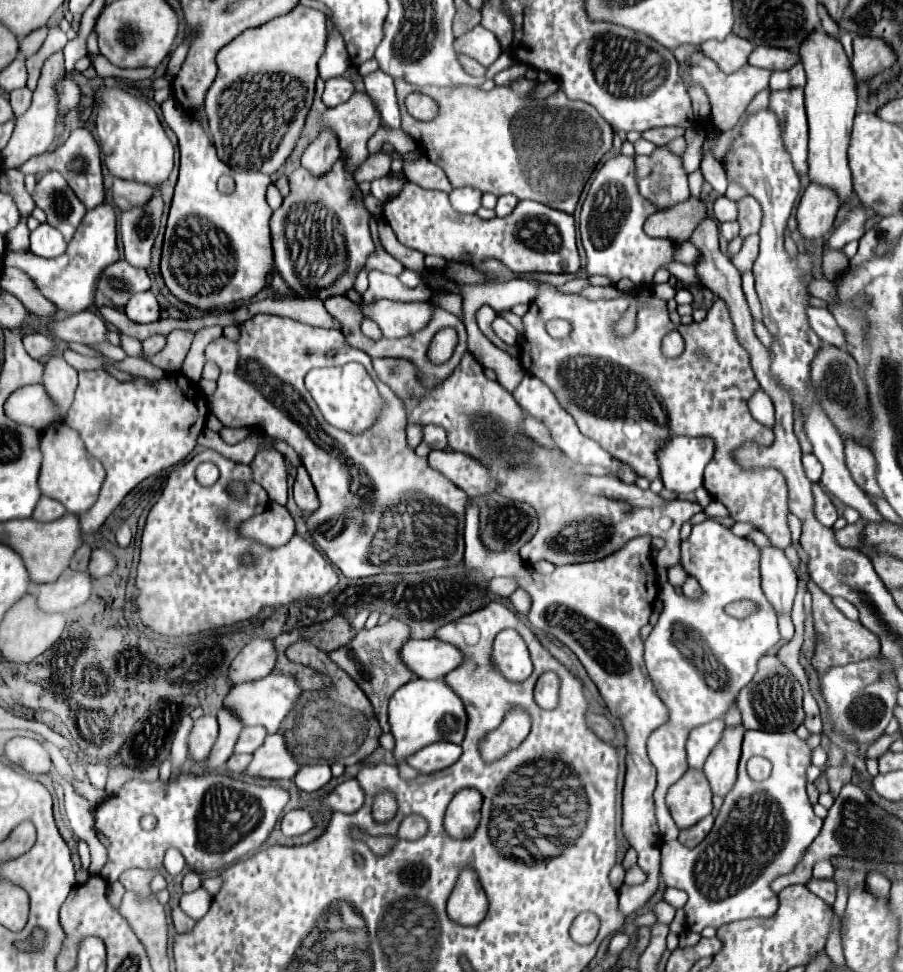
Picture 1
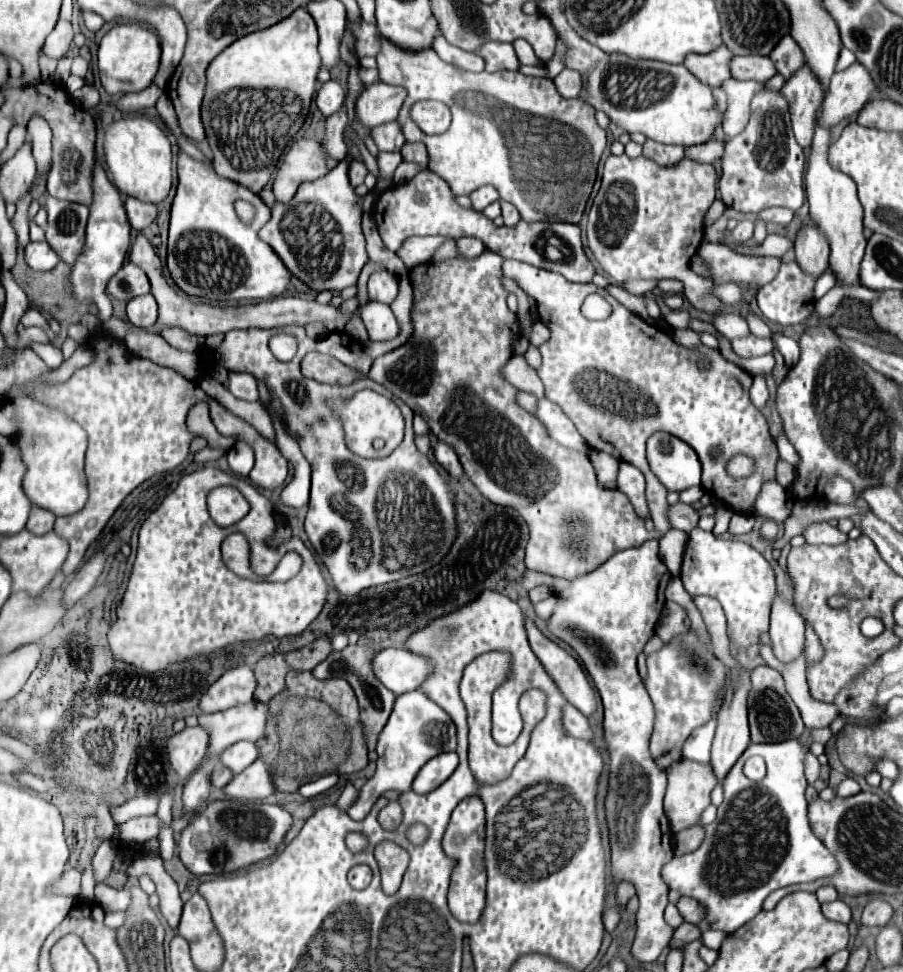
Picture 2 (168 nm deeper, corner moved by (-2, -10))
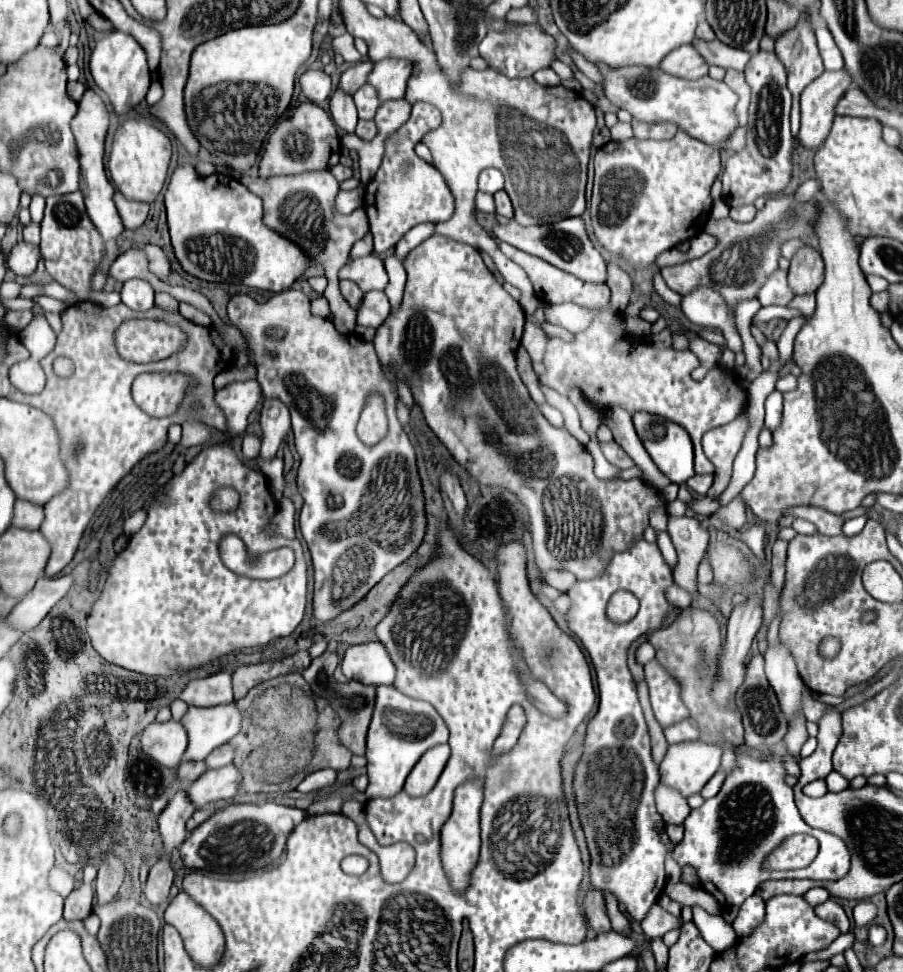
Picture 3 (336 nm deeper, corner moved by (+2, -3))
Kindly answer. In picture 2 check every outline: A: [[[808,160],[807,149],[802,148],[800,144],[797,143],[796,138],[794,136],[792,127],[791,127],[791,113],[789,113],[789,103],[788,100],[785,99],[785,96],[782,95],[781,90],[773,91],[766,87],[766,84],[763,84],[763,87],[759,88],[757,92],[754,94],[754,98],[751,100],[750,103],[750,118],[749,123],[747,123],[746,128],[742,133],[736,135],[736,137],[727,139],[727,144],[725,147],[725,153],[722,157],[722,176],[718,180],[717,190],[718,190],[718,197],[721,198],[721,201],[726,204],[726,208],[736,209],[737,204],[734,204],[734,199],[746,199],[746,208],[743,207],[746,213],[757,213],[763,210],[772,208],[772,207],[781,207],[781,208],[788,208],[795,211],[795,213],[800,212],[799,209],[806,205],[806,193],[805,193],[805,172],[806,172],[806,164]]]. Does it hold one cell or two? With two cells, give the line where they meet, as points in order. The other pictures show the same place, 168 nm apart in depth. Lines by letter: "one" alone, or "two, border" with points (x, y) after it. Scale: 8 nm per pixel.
A: one

